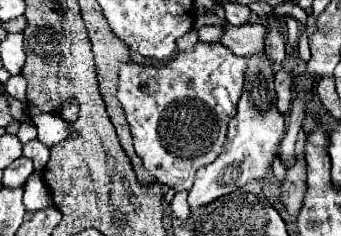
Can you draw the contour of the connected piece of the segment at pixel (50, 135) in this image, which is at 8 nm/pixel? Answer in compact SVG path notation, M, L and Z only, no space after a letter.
M30 105L30 113L32 113L32 121L34 121L36 129L38 129L38 139L46 147L56 145L58 141L64 141L70 135L66 121L62 121L58 115L36 113L36 109L32 109L32 105Z

